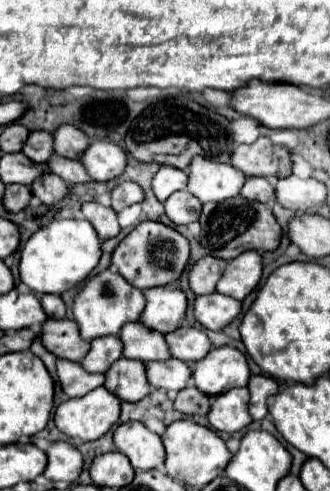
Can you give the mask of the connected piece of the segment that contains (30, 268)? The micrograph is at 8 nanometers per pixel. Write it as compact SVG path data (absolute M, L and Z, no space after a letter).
M54 219L40 227L20 251L20 279L36 293L64 293L84 281L100 261L100 239L86 219Z

